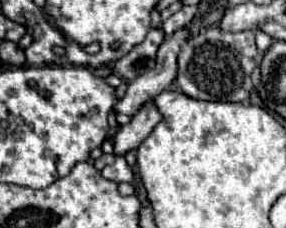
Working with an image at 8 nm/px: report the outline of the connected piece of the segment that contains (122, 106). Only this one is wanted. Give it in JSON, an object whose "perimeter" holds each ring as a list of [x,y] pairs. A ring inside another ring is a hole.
{"perimeter":[[[178,29],[172,37],[166,37],[162,45],[158,47],[158,59],[156,67],[140,77],[136,77],[132,83],[128,83],[126,95],[114,105],[116,113],[134,115],[142,105],[152,101],[160,91],[164,91],[168,85],[176,79],[176,55],[180,51],[180,45],[188,39],[190,29]]]}

